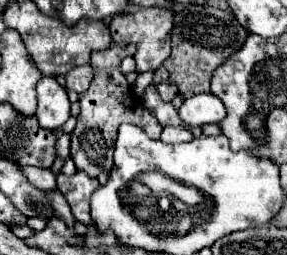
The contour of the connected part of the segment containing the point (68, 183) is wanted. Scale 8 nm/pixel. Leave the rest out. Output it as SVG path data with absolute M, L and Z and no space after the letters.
M77 171L73 177L65 177L63 173L57 175L57 189L65 195L67 203L71 205L73 217L83 225L93 225L89 217L89 199L97 187L99 187L99 181L81 171Z

